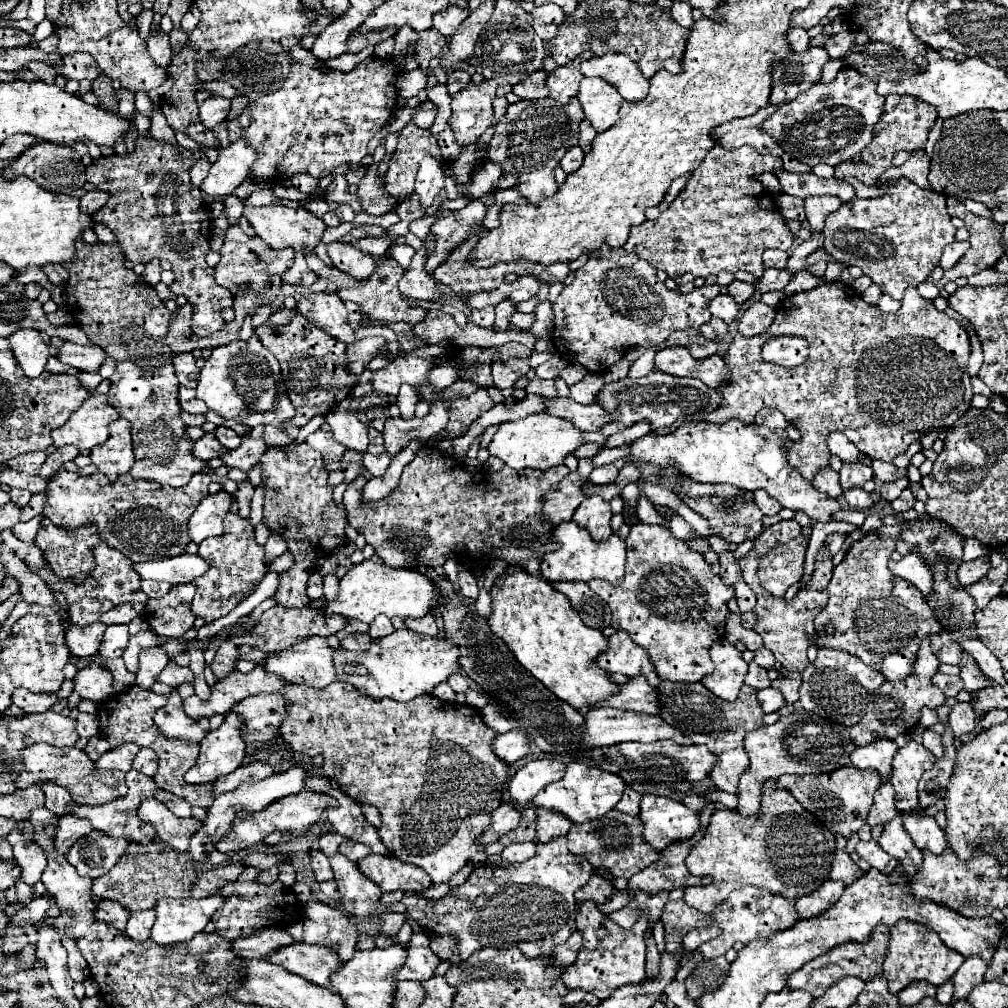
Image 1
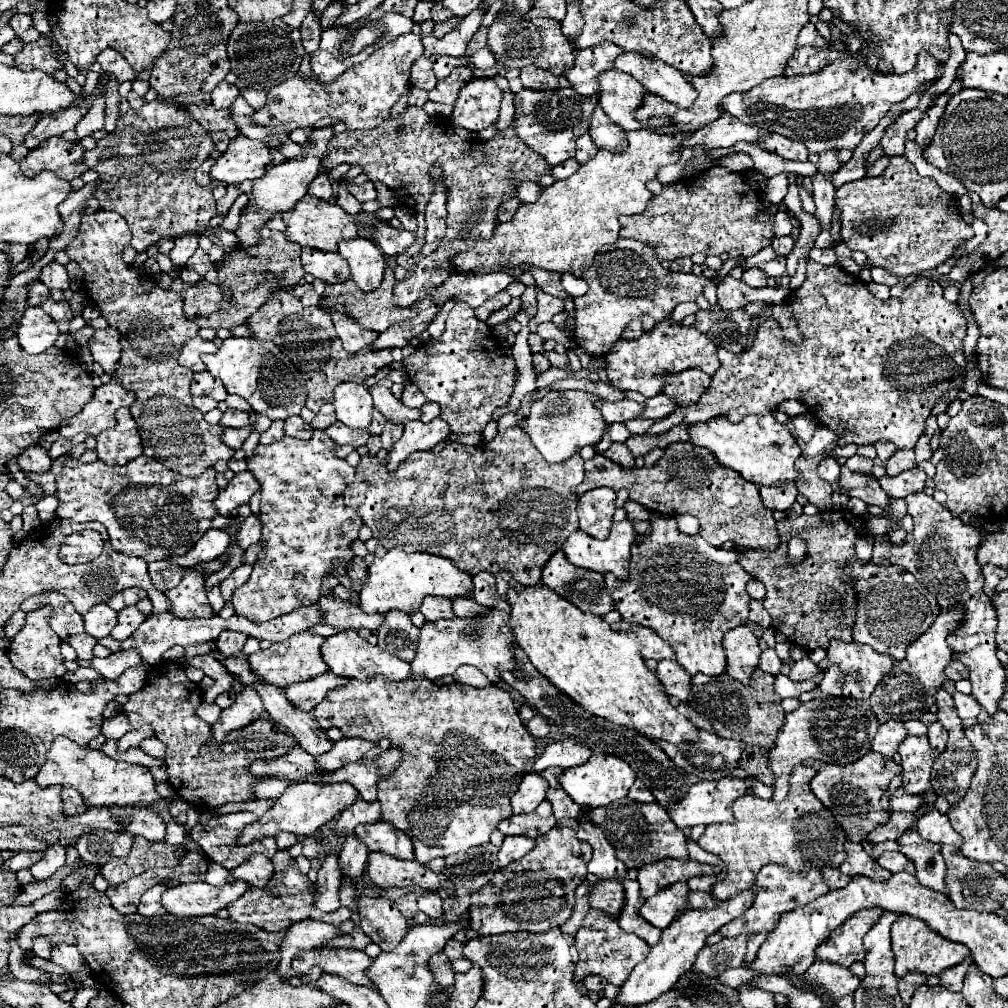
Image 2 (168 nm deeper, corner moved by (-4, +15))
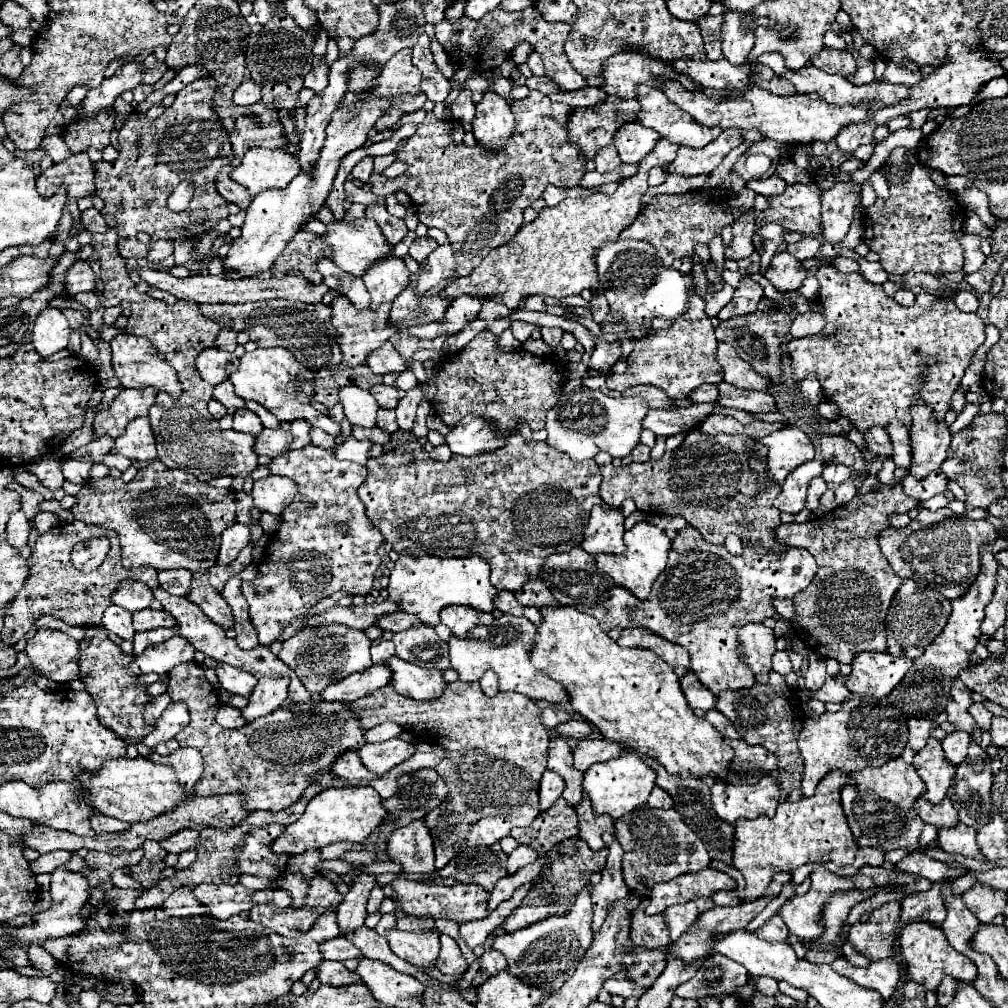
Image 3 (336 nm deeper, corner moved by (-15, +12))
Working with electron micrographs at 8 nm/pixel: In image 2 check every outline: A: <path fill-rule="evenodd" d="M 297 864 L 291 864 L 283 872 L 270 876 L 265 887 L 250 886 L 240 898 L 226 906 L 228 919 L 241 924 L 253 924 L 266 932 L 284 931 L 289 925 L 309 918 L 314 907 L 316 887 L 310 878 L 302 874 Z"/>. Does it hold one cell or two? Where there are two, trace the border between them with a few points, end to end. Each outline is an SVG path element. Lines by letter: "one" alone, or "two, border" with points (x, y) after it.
A: one

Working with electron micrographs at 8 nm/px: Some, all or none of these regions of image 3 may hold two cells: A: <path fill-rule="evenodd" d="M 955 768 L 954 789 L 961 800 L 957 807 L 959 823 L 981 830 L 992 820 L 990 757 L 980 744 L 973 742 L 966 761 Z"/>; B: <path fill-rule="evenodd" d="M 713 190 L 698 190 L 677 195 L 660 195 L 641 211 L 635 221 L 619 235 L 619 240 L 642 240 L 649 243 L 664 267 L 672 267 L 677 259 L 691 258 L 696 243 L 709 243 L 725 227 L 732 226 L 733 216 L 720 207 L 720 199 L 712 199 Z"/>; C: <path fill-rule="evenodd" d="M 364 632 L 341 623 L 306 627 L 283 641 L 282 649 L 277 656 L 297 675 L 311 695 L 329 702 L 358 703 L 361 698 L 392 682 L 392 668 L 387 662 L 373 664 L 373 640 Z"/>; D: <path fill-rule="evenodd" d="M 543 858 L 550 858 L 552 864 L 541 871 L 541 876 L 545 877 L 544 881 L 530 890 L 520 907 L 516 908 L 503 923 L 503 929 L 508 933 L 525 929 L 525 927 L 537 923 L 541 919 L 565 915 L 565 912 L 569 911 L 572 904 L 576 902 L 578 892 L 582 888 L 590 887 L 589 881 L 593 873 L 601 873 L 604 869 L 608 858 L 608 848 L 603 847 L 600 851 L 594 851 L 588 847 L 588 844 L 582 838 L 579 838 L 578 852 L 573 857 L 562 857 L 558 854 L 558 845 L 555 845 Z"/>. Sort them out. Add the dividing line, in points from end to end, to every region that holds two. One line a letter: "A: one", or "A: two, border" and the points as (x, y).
A: one
B: one
C: two, border (373, 665), (366, 670), (348, 674), (344, 678), (332, 683), (319, 696)
D: one

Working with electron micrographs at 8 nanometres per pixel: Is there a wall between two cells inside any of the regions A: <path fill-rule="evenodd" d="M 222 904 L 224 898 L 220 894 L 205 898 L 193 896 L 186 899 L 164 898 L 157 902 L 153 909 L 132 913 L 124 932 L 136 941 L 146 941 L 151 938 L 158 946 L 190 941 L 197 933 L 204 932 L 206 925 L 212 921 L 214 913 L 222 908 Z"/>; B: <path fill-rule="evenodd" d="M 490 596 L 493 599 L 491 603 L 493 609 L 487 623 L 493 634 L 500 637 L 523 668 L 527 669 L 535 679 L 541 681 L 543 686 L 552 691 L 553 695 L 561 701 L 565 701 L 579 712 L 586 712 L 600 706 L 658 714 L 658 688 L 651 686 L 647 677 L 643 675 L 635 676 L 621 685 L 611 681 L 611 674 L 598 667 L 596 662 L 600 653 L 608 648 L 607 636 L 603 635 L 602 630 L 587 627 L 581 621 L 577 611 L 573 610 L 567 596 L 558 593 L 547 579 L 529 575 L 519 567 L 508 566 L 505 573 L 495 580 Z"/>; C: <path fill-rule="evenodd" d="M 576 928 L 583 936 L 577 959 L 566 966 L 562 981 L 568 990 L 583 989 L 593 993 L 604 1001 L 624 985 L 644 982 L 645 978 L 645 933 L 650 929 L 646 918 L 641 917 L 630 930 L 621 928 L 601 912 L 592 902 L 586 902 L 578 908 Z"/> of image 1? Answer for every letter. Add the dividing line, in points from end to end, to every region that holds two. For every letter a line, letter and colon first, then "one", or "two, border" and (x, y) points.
A: two, border (154, 907), (155, 918), (149, 931), (150, 937)
B: two, border (620, 685), (616, 692), (599, 705)
C: one

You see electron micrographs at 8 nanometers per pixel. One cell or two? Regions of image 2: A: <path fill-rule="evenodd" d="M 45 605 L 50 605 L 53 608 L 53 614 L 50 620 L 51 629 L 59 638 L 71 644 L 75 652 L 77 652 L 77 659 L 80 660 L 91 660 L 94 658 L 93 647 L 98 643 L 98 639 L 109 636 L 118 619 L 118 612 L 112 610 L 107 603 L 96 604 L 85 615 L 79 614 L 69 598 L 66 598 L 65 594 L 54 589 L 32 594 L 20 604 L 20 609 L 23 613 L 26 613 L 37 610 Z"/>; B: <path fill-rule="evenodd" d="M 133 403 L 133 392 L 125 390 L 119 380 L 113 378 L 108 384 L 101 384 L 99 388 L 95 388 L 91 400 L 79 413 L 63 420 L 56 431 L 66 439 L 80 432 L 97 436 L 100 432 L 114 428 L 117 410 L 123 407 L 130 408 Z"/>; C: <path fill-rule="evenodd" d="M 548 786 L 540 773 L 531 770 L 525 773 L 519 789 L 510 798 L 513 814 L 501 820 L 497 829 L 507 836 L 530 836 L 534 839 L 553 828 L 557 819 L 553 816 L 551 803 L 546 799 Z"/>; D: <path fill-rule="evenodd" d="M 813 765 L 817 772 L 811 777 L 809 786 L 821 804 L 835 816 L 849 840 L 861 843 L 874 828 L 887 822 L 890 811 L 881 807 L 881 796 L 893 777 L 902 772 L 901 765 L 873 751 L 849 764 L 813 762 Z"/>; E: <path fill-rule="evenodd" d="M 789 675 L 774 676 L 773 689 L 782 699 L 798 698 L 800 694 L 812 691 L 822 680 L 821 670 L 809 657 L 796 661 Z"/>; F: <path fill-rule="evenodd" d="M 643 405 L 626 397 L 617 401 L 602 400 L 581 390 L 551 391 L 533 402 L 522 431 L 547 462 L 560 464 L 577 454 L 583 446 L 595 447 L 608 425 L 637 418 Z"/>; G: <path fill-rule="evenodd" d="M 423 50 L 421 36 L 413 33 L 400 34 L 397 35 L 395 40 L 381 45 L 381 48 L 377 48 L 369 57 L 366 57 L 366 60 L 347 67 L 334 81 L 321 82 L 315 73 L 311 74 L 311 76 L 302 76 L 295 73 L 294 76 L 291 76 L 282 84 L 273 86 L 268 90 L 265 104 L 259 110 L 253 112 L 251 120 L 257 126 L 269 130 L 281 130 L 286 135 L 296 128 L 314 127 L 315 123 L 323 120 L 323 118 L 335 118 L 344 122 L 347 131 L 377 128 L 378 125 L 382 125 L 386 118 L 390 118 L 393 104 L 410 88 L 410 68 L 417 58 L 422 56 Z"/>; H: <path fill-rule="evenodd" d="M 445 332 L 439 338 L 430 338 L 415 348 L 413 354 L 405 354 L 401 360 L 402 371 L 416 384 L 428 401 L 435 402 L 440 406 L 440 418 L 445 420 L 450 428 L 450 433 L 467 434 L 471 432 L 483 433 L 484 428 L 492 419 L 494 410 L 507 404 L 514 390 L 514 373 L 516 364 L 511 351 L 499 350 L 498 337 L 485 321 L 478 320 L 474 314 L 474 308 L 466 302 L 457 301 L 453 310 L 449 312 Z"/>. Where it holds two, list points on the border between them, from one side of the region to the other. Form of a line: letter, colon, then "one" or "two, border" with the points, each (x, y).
A: two, border (83, 615), (84, 630), (97, 639)
B: one
C: two, border (545, 799), (530, 812), (513, 814)
D: one
E: two, border (820, 673), (812, 678), (801, 681), (788, 677)
F: two, border (600, 399), (597, 399), (593, 406), (608, 424)
G: one
H: one

